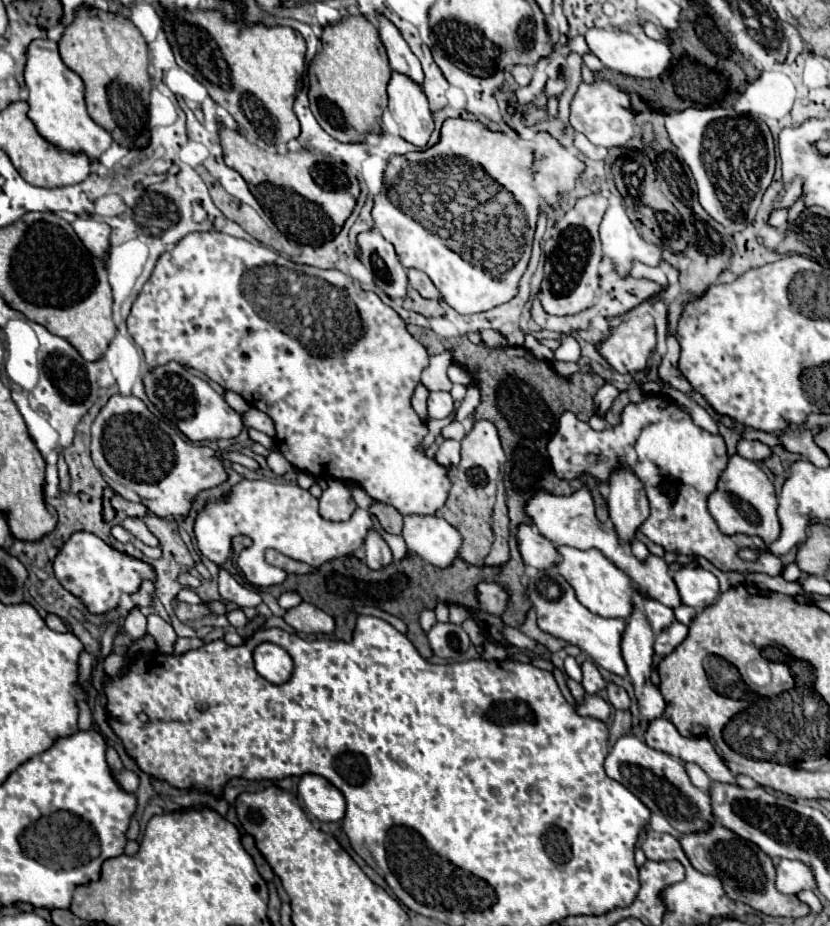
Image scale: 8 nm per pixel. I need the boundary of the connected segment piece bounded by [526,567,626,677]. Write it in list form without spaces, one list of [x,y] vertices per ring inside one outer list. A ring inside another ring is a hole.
[[[550,567],[548,573],[538,571],[534,577],[530,577],[526,593],[536,609],[538,627],[542,631],[550,633],[556,639],[562,639],[562,641],[568,641],[568,643],[580,647],[582,651],[586,651],[592,657],[592,661],[596,661],[604,669],[608,669],[620,677],[626,677],[626,663],[620,653],[620,637],[626,627],[624,619],[606,619],[606,617],[590,613],[576,599],[576,593],[566,583],[566,579],[562,579],[562,575],[558,575],[556,567]]]

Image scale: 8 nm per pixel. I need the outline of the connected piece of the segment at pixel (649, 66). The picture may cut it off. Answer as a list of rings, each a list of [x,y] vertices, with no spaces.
[[[590,29],[586,33],[586,43],[590,51],[612,71],[630,75],[630,77],[640,77],[640,79],[654,79],[658,77],[670,63],[672,53],[666,43],[654,41],[644,35],[642,29],[632,29],[632,31],[612,31],[612,29]]]

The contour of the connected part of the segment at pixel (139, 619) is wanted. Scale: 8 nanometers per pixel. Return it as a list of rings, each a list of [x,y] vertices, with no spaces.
[[[134,607],[134,609],[128,613],[122,629],[124,629],[132,639],[140,639],[140,637],[146,635],[146,617],[140,613],[138,607]]]

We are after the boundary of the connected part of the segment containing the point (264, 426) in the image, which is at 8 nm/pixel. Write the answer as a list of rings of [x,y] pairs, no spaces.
[[[250,409],[250,411],[246,411],[244,415],[242,415],[242,419],[244,419],[244,425],[250,429],[258,429],[258,431],[262,431],[262,433],[266,433],[268,437],[274,437],[274,423],[272,423],[272,419],[266,415],[266,413],[262,413],[262,411],[258,411],[258,409]]]

